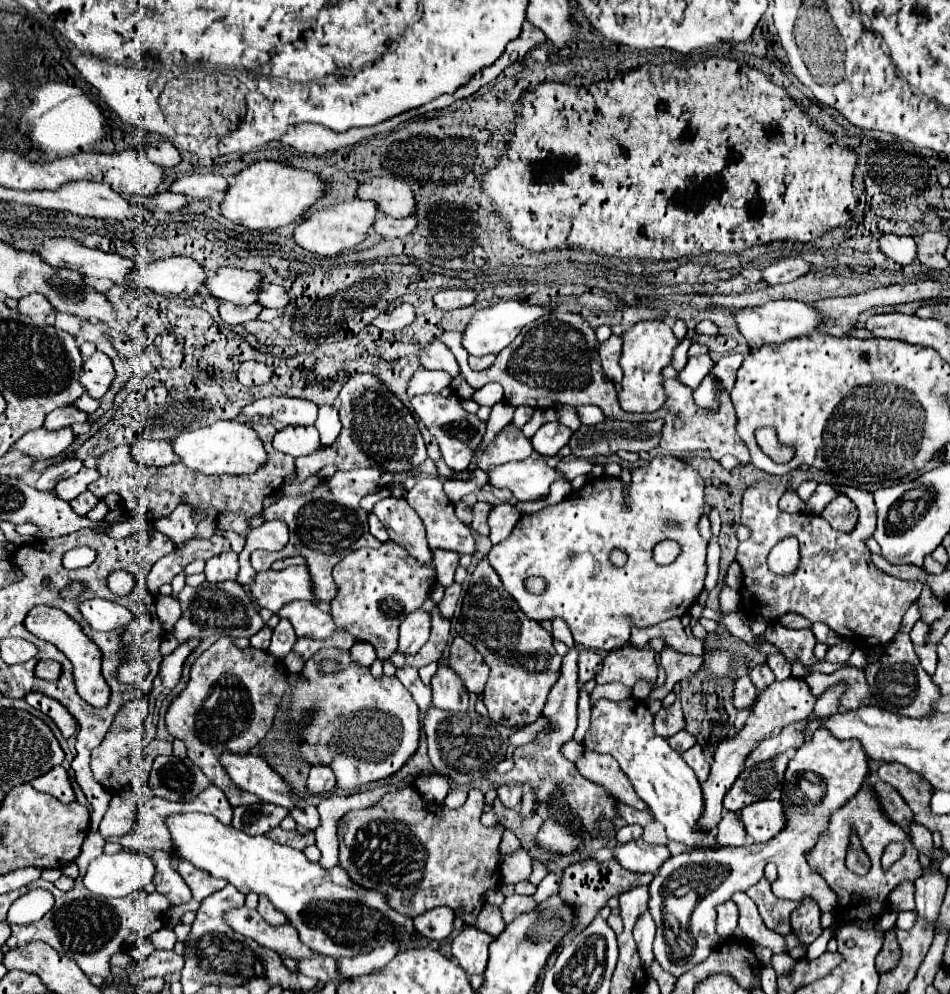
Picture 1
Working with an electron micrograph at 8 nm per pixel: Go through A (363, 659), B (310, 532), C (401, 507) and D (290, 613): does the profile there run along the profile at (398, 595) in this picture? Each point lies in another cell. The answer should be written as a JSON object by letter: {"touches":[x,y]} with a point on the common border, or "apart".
{"A":{"touches":[368,643]},"B":{"touches":[333,575]},"C":{"touches":[409,553]},"D":{"touches":[334,620]}}

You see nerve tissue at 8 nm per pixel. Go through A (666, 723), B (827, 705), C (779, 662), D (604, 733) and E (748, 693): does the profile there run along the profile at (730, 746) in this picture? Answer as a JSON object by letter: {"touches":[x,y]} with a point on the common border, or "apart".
{"A":"apart","B":{"touches":[815,705]},"C":{"touches":[783,679]},"D":{"touches":[702,811]},"E":{"touches":[754,700]}}

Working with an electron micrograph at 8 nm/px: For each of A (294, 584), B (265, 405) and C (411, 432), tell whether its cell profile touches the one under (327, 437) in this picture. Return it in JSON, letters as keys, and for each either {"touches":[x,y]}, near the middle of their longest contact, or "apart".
{"A":"apart","B":{"touches":[316,416]},"C":{"touches":[340,430]}}

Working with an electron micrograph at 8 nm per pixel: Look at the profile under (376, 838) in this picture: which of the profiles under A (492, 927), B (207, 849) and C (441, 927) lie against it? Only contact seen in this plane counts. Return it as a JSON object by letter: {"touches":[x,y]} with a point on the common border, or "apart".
{"A":{"touches":[477,915]},"B":{"touches":[377,890]},"C":{"touches":[437,907]}}

